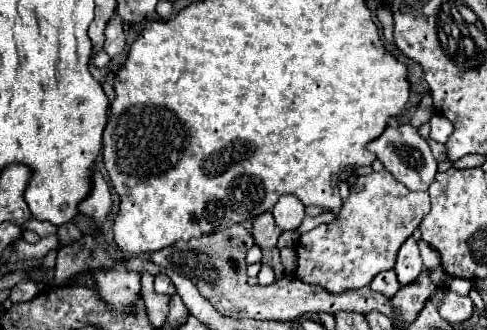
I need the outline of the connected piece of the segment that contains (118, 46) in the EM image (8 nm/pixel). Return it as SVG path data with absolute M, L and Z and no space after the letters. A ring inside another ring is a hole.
M115 16L107 28L105 28L105 52L115 58L117 54L121 54L125 48L125 34L123 34L123 22L119 16Z

